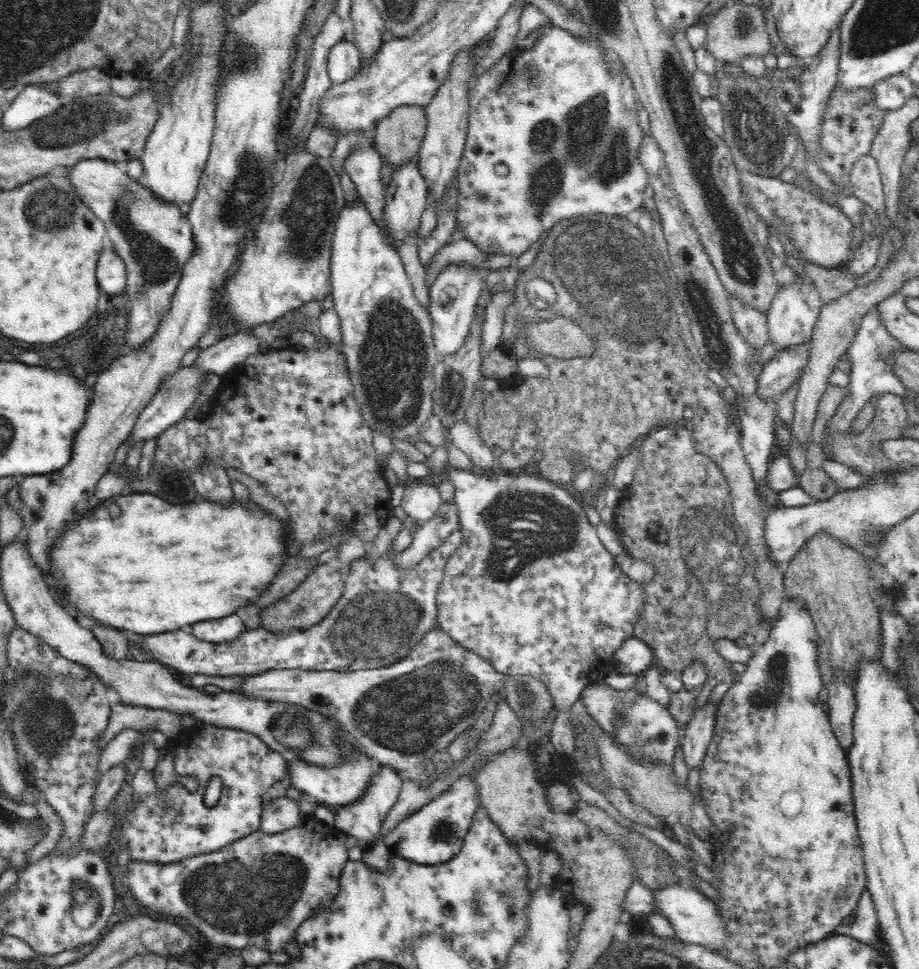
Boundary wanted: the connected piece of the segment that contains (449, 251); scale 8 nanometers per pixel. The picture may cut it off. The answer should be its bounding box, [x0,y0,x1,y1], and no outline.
[425,238,514,287]

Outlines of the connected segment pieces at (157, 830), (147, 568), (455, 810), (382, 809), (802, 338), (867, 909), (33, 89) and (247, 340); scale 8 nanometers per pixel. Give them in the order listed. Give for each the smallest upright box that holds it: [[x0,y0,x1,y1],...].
[[120,723,291,864],[56,491,290,634],[384,757,490,864],[333,764,403,848],[766,276,823,352],[833,888,880,947],[2,83,61,130],[194,332,261,376]]

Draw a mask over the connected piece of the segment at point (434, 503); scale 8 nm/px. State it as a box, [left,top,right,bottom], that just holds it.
[401,479,441,525]

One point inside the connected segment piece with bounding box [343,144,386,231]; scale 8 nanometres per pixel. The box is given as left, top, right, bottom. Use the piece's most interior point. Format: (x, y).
(363, 165)

